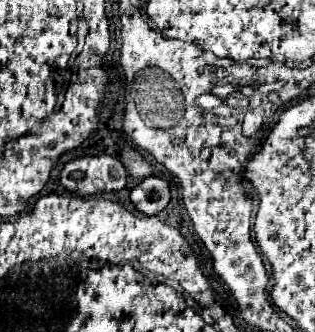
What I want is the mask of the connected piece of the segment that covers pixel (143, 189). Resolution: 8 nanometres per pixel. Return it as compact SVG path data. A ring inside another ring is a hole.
M157 176L145 178L141 184L137 184L131 190L133 206L147 216L159 214L167 206L169 198L171 198L169 196L169 182L163 178L157 178Z

